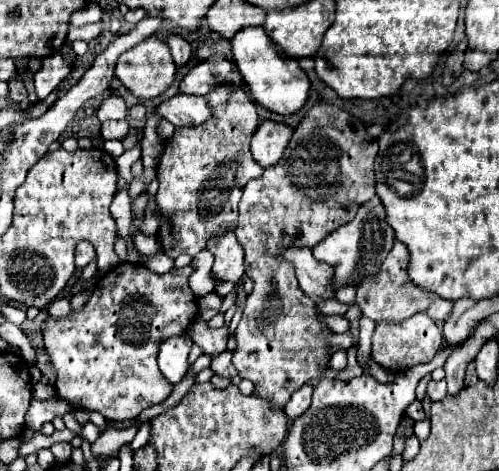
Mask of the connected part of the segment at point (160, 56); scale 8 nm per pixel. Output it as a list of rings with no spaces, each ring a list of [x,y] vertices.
[[[149,37],[147,41],[141,41],[139,45],[135,45],[135,49],[129,49],[127,53],[123,53],[123,57],[119,57],[117,67],[115,67],[117,79],[135,97],[141,97],[141,99],[153,99],[153,97],[159,97],[161,93],[165,93],[171,87],[171,83],[175,81],[175,73],[177,73],[177,67],[173,63],[171,51],[169,51],[167,43],[157,37]]]

